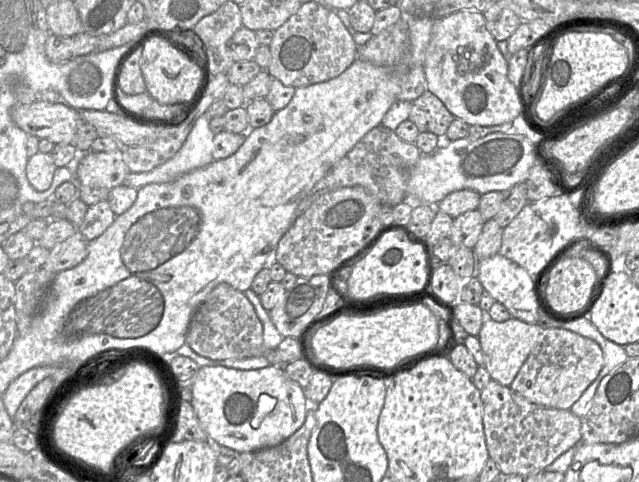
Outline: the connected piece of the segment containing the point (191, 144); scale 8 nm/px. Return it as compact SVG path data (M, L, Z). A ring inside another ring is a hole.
M201 115L195 122L187 139L178 152L164 164L151 171L129 173L123 184L139 189L148 184L169 183L180 176L210 164L214 134L209 127L210 117Z

